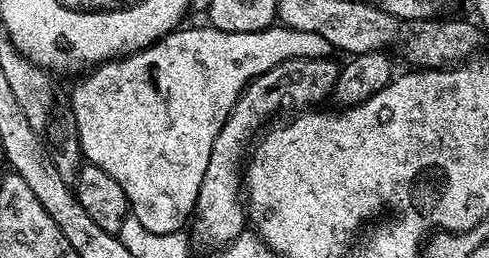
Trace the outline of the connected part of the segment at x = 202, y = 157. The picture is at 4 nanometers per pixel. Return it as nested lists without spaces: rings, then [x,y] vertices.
[[[205,27],[205,29],[184,29],[177,28],[166,37],[161,37],[155,45],[149,45],[148,48],[140,50],[138,53],[130,53],[123,59],[113,59],[107,63],[101,64],[94,71],[92,81],[87,81],[84,89],[76,92],[76,113],[80,121],[80,133],[84,133],[81,138],[81,149],[83,160],[90,165],[96,165],[99,169],[107,169],[110,179],[115,179],[118,187],[126,191],[128,208],[131,216],[136,217],[137,221],[146,227],[147,231],[156,233],[179,233],[185,227],[184,220],[193,216],[198,191],[202,187],[202,175],[206,171],[206,163],[210,163],[210,151],[214,147],[214,139],[218,139],[218,131],[226,123],[226,119],[232,113],[240,99],[241,93],[247,88],[255,77],[260,77],[266,71],[270,71],[275,65],[282,64],[283,61],[289,61],[292,58],[311,58],[317,51],[315,49],[329,48],[326,39],[316,33],[303,33],[300,29],[291,29],[289,27],[269,27],[258,31],[257,33],[227,33],[221,29]]]

